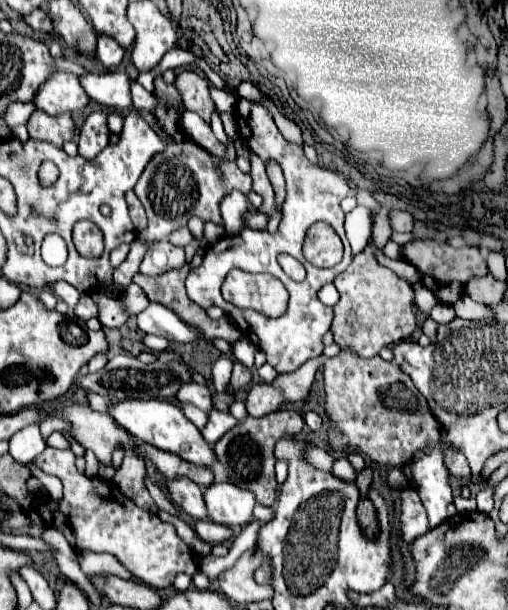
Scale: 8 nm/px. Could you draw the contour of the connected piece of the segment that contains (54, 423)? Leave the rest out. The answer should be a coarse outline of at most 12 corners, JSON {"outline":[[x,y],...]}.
{"outline":[[46,417],[40,423],[44,439],[52,431],[68,431],[68,423],[62,417]]}

